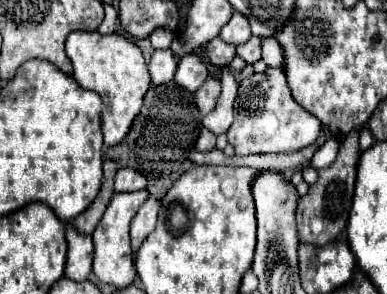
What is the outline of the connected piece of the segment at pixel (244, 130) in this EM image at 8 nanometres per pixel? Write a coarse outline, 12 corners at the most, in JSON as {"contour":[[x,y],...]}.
{"contour":[[282,68],[252,76],[258,108],[234,110],[236,154],[312,146],[322,122],[290,94]]}

